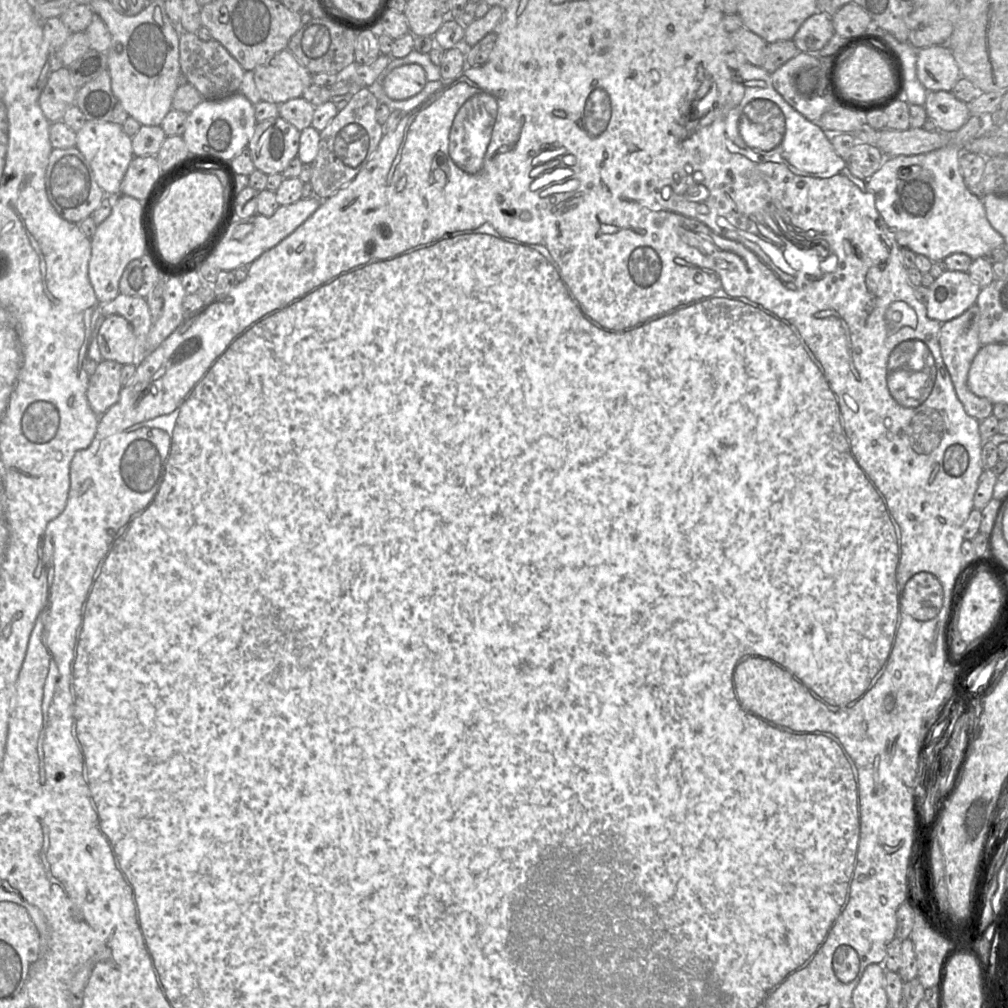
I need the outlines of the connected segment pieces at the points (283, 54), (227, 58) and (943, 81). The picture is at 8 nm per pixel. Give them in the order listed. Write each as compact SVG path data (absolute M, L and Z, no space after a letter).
M285 49L276 54L269 63L254 70L254 81L262 101L282 104L291 99L301 98L304 91L312 84L312 74L288 49Z
M181 31L179 62L188 83L199 91L204 100L222 100L240 90L245 70L217 40L202 41L196 33Z
M934 45L917 50L916 74L928 91L951 92L962 77L948 45Z

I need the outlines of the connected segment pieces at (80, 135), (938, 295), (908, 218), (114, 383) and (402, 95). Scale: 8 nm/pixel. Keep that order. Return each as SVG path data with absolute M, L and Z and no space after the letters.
M86 121L84 126L76 132L75 147L89 163L98 186L106 196L113 198L121 195L121 182L134 158L131 138L123 131L122 126L110 122Z
M946 269L934 279L928 290L927 316L944 323L975 304L981 287L968 272Z
M970 115L957 132L949 134L949 143L945 147L924 154L886 157L881 167L866 179L868 190L875 197L876 209L894 233L900 247L906 247L915 254L922 254L936 262L943 261L954 253L964 253L974 260L1005 245L1003 236L991 226L986 217L982 197L971 193L965 184L959 165L966 143L984 135L986 126L991 126L987 122L987 117Z
M103 360L89 378L86 396L90 407L98 416L119 400L122 367L123 365L115 361Z
M416 63L398 66L381 77L382 91L393 100L406 100L420 93L428 82L424 68Z

